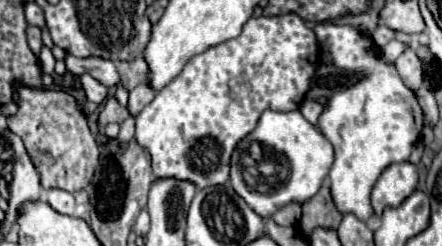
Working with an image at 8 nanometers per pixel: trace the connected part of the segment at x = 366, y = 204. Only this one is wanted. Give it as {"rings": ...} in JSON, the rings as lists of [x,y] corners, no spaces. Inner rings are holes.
{"rings":[[[318,23],[314,33],[318,37],[320,51],[328,51],[334,67],[360,77],[354,85],[328,99],[318,119],[318,127],[334,147],[330,189],[338,211],[354,213],[358,219],[368,221],[374,215],[370,205],[374,183],[388,165],[408,161],[414,143],[422,133],[424,113],[416,93],[404,85],[394,63],[374,57],[372,49],[376,49],[376,43],[368,31],[352,25]]]}

